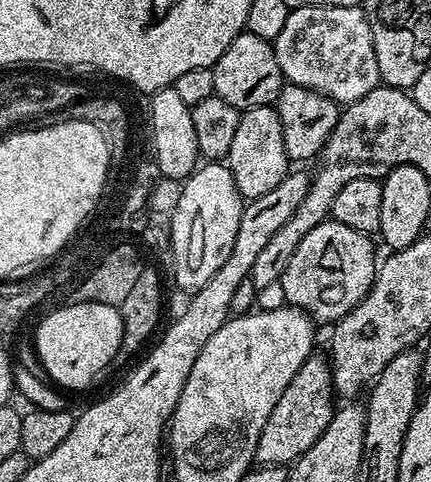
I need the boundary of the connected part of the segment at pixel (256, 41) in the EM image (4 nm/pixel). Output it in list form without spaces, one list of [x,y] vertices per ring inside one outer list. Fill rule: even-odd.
[[[247,31],[241,32],[219,55],[219,59],[212,67],[215,75],[215,94],[222,97],[231,107],[239,110],[254,109],[260,105],[273,105],[277,100],[277,94],[281,92],[283,78],[279,62],[275,57],[272,44],[259,35],[251,35]]]

